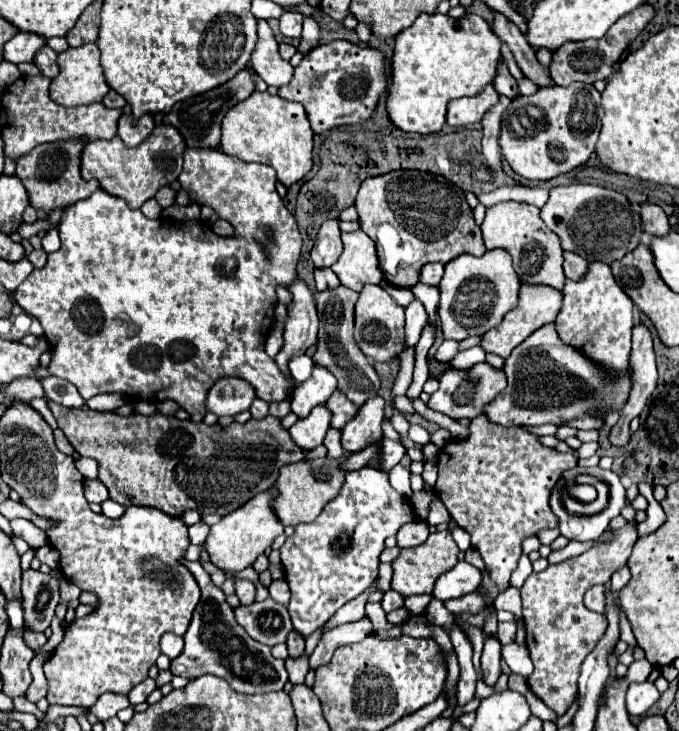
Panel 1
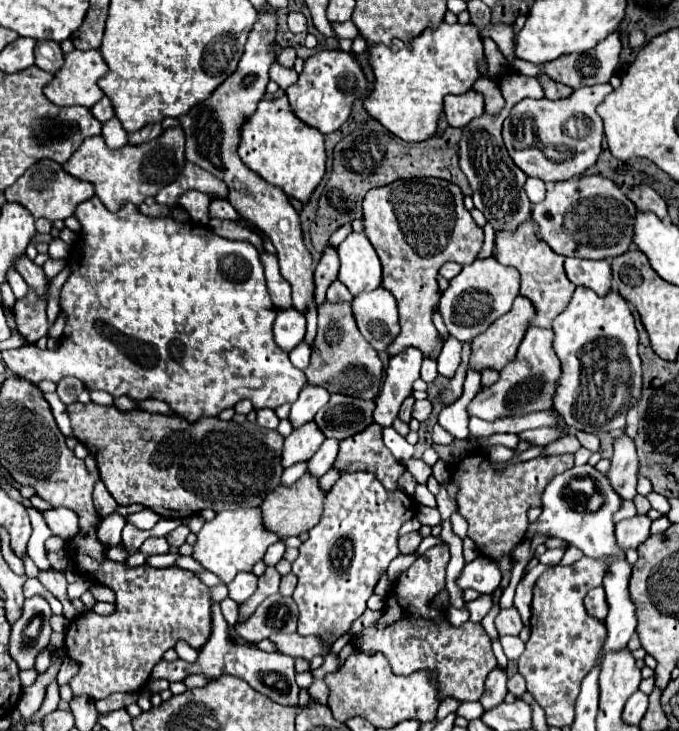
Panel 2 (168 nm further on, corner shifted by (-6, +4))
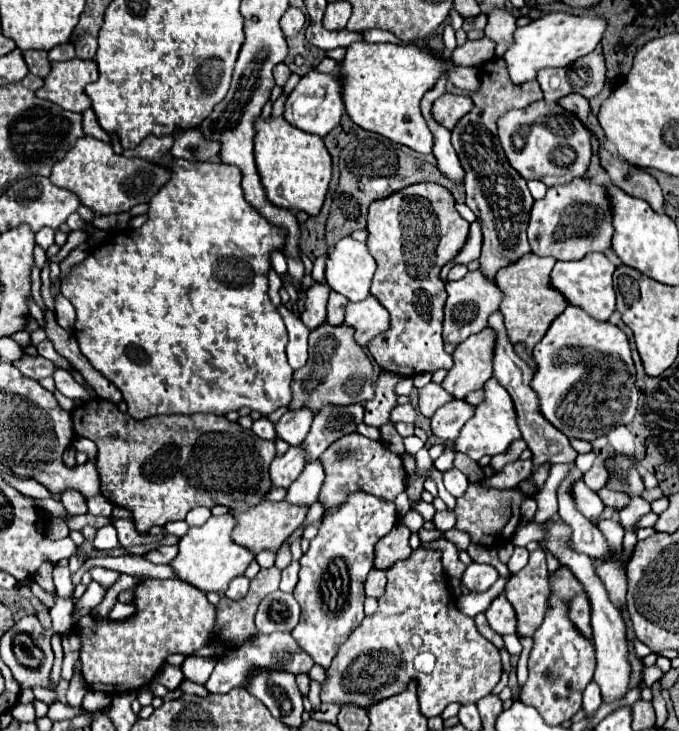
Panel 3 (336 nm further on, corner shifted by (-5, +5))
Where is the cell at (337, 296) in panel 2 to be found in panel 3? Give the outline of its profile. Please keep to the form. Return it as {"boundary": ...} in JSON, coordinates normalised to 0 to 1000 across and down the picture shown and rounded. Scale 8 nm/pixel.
{"boundary":[[[486,398],[483,409],[483,436],[480,442],[486,445],[504,445],[507,442],[507,420],[513,417],[513,409],[495,398]]]}

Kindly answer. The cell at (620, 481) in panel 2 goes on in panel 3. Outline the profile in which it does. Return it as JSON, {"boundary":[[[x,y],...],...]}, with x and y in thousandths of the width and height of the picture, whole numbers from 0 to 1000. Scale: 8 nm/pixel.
{"boundary":[[[884,669],[884,683],[890,685],[890,694],[901,694],[907,699],[913,699],[919,691],[925,691],[925,677],[910,674],[910,672],[898,672],[898,669]]]}

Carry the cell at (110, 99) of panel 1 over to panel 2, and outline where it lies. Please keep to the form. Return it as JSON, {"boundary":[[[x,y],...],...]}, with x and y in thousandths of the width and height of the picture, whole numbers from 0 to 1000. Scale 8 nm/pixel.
{"boundary":[[[158,131],[149,134],[149,137],[134,148],[134,153],[137,153],[137,159],[149,161],[149,167],[158,167],[158,164],[163,164],[163,161],[169,159],[169,148],[166,148],[166,142],[163,142],[163,137],[161,137]]]}

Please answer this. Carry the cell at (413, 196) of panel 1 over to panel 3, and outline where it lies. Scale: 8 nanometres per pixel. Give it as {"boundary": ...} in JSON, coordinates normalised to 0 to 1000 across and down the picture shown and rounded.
{"boundary":[[[616,250],[616,253],[604,253],[598,259],[592,259],[589,264],[580,264],[568,272],[560,272],[560,275],[551,275],[545,280],[545,291],[542,291],[542,343],[545,349],[554,354],[554,373],[548,379],[548,390],[545,390],[545,401],[571,423],[574,428],[574,450],[568,456],[563,456],[560,461],[551,461],[545,469],[542,469],[542,480],[545,486],[551,488],[551,494],[571,510],[589,510],[589,516],[610,516],[610,513],[619,513],[619,510],[639,510],[642,505],[663,505],[669,497],[666,497],[666,486],[660,486],[654,480],[654,466],[651,466],[651,420],[654,420],[654,412],[657,412],[657,395],[654,395],[654,384],[648,382],[648,368],[666,357],[666,352],[683,338],[686,332],[686,324],[689,324],[689,302],[683,302],[675,289],[669,286],[669,272],[663,267],[663,261],[657,261],[651,253],[645,250]]]}

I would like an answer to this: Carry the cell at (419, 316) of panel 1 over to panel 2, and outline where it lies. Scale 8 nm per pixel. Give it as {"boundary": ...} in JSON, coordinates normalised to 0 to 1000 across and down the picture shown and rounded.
{"boundary":[[[594,479],[591,484],[573,492],[567,506],[567,523],[561,539],[555,542],[555,558],[549,564],[549,575],[561,583],[576,583],[594,547],[605,539],[608,523],[617,517],[617,503],[623,495],[620,479]]]}

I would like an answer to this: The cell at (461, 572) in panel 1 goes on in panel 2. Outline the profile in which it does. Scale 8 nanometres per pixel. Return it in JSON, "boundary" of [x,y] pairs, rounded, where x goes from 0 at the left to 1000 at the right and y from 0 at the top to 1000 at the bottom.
{"boundary":[[[703,761],[697,769],[688,769],[682,774],[670,799],[679,807],[694,804],[694,807],[703,807],[705,813],[723,813],[735,802],[738,791],[741,788],[738,788],[732,769],[711,763],[711,761]]]}

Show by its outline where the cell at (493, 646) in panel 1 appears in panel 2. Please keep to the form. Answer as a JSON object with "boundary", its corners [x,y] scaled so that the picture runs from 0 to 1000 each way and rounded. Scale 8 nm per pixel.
{"boundary":[[[732,911],[720,919],[720,925],[714,930],[714,947],[705,960],[711,963],[714,971],[720,971],[720,969],[732,966],[735,960],[741,960],[744,949],[747,949],[747,919],[738,911]]]}

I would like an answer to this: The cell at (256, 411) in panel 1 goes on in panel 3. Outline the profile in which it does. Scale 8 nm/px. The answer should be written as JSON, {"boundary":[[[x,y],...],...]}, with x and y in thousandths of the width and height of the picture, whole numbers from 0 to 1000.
{"boundary":[[[383,570],[380,576],[374,576],[371,590],[374,590],[377,595],[383,595],[383,601],[404,603],[404,579],[398,579],[392,570]]]}

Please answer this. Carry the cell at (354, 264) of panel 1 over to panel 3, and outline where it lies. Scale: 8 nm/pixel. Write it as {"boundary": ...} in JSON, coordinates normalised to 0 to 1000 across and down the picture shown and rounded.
{"boundary":[[[507,324],[492,335],[480,354],[480,387],[489,398],[507,404],[513,412],[530,412],[545,404],[545,384],[554,371],[554,357],[536,332]]]}

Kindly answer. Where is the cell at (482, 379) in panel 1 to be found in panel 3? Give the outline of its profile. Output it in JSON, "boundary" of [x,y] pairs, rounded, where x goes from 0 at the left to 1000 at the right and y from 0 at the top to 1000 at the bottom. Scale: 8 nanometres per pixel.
{"boundary":[[[598,551],[598,554],[586,554],[583,560],[577,560],[574,579],[589,579],[589,576],[610,579],[610,573],[613,573],[613,560],[604,551]]]}

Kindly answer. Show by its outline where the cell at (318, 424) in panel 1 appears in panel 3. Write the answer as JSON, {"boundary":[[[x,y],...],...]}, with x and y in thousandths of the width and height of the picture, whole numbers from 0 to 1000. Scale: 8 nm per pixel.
{"boundary":[[[427,611],[418,625],[406,625],[398,633],[398,658],[401,666],[424,669],[430,658],[445,647],[448,642],[448,617],[439,611]]]}

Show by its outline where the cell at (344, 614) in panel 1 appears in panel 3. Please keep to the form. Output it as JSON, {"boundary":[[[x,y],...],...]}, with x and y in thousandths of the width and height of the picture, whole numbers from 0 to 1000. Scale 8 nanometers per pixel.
{"boundary":[[[401,866],[401,869],[377,869],[374,874],[356,880],[353,885],[342,888],[336,896],[327,896],[318,904],[318,912],[303,934],[303,943],[309,948],[336,948],[348,940],[362,940],[365,929],[371,926],[374,918],[383,915],[401,915],[401,918],[424,918],[424,921],[454,921],[459,915],[462,904],[454,899],[454,893],[448,893],[448,888],[442,888],[442,882],[436,882],[433,871],[427,866]]]}

